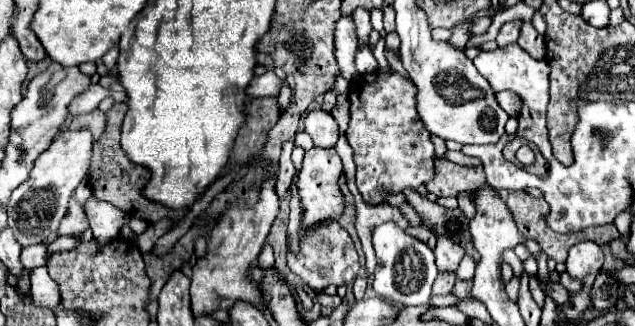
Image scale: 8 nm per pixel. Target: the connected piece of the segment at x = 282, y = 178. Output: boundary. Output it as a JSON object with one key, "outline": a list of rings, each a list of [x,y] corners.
{"outline":[[[293,138],[287,140],[283,144],[283,152],[281,152],[281,160],[279,160],[279,172],[277,172],[277,194],[283,200],[285,194],[289,192],[291,184],[293,184],[293,176],[297,174],[293,162],[291,162],[291,150],[293,150]]]}

